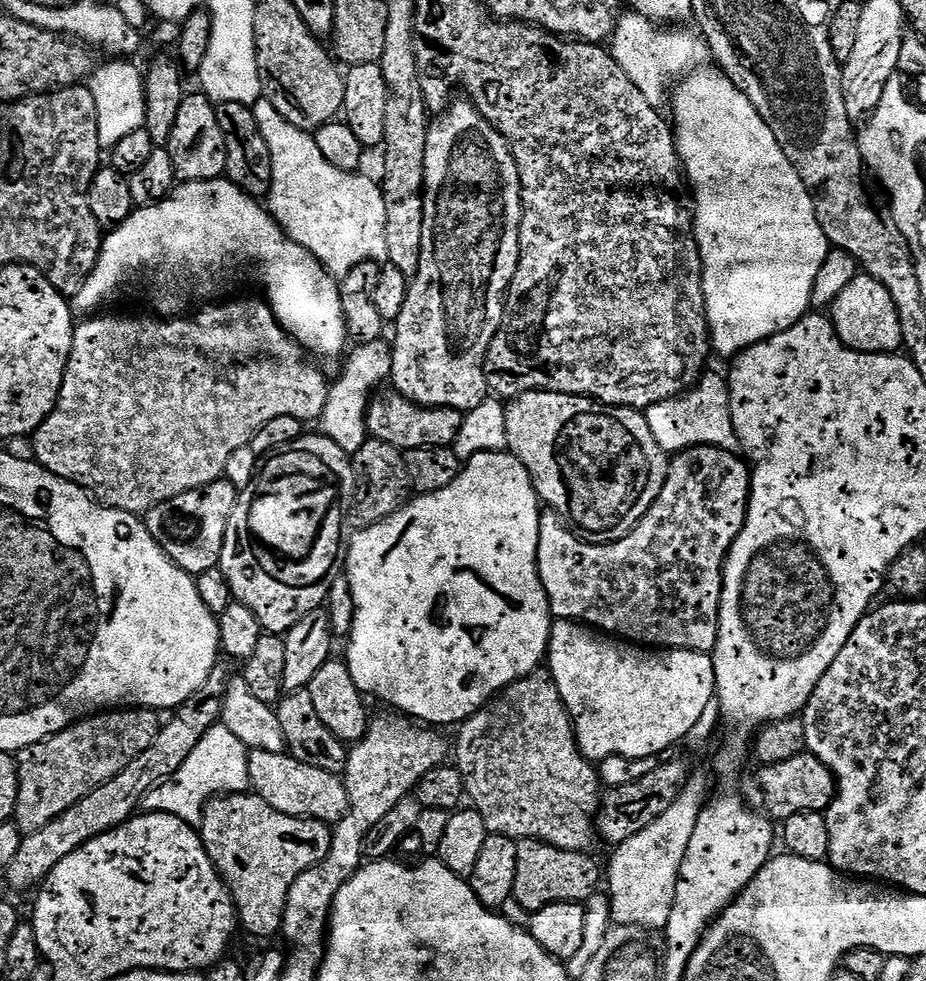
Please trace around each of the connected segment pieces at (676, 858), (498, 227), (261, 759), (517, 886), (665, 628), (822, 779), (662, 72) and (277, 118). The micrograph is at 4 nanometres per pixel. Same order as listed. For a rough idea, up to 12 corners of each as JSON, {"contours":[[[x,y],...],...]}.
{"contours":[[[708,780],[617,845],[611,921],[661,931]],[[467,98],[428,126],[395,391],[469,413],[520,257],[520,179]],[[287,751],[248,754],[251,791],[274,810],[334,826],[341,777]],[[521,840],[512,897],[530,913],[585,902],[602,868],[588,852]],[[688,448],[621,540],[541,515],[556,620],[711,653],[748,517],[736,452]],[[807,754],[763,765],[742,795],[783,822],[823,813],[836,777]],[[628,10],[610,51],[646,102],[665,107],[697,37]],[[257,100],[266,207],[338,282],[387,261],[383,187]]]}

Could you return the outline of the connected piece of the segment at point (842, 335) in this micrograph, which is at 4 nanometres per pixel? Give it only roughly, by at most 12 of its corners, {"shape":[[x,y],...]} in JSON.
{"shape":[[858,274],[830,306],[836,337],[859,352],[899,353],[886,286]]}

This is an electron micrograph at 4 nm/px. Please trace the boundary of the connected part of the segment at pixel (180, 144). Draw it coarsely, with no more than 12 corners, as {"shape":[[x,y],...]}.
{"shape":[[185,95],[166,147],[181,183],[225,173],[216,107]]}

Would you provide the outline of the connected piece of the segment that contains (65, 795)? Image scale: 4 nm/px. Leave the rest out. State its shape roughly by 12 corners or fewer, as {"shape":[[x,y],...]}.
{"shape":[[151,708],[77,720],[15,753],[14,823],[42,830],[160,732]]}

